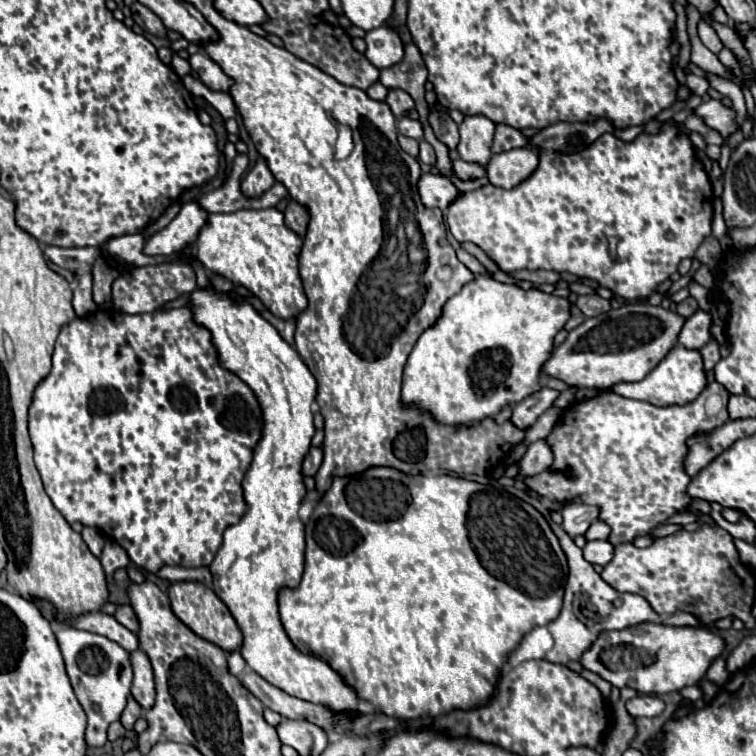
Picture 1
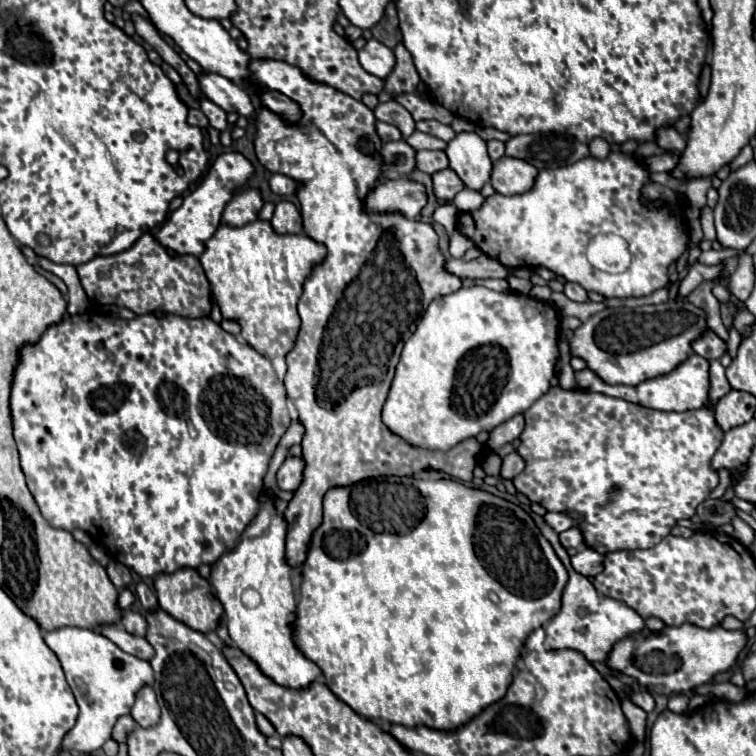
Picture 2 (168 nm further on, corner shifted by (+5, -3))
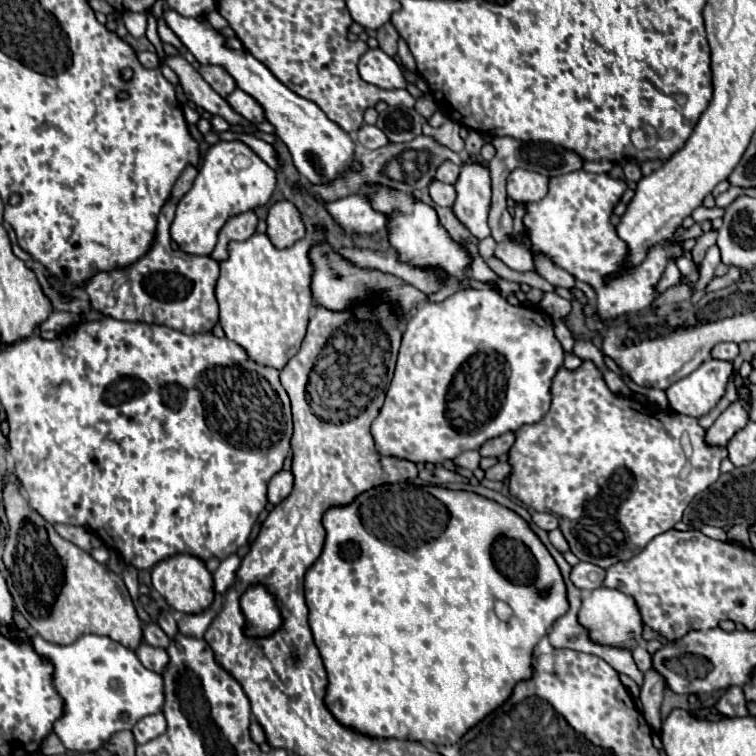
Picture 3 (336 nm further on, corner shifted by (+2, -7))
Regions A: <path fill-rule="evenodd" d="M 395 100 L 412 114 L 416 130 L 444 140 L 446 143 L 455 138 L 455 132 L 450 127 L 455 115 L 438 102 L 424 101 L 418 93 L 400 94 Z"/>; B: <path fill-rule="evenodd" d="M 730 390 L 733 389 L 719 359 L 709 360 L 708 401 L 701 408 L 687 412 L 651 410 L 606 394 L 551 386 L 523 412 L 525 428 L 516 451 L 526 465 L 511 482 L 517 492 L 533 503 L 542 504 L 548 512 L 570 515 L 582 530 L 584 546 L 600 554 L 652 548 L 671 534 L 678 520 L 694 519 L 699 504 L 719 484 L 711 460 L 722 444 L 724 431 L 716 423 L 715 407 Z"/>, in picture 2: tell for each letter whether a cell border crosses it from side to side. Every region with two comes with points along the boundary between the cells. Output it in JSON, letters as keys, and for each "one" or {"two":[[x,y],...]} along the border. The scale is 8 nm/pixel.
{"A":{"two":[[415,122],[423,119],[437,119],[441,123],[449,125]]},"B":"one"}

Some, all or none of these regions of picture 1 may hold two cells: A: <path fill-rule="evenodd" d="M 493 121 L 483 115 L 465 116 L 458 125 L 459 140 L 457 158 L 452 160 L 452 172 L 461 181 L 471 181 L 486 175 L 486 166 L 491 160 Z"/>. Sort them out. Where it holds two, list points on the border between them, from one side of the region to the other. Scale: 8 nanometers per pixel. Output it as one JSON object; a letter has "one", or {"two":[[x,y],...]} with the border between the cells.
{"A":{"two":[[457,157],[480,164],[485,168]]}}

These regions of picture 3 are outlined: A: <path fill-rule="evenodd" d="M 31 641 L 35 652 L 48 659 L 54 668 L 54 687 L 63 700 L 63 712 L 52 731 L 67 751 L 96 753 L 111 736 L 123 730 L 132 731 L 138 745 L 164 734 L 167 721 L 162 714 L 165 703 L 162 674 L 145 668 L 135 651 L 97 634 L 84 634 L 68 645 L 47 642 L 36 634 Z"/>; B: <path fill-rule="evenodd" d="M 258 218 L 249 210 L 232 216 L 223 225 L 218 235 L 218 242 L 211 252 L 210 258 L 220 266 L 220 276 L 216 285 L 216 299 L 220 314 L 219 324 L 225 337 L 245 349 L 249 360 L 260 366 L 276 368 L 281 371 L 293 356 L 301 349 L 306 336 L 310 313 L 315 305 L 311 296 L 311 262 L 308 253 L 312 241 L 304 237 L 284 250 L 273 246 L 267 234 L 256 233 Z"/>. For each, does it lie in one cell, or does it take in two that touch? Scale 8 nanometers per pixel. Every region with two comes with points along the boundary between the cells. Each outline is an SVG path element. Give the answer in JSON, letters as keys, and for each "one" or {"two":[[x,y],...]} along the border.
{"A":{"two":[[161,712],[156,711],[145,715],[132,730]]},"B":{"two":[[255,233],[245,239],[233,240],[227,246],[227,258],[219,263]]}}

